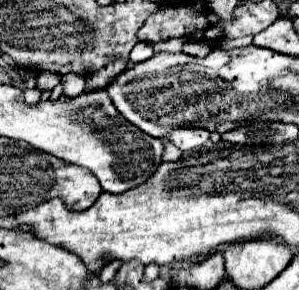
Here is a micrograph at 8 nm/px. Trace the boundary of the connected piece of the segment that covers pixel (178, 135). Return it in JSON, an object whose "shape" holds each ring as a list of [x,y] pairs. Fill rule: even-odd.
{"shape":[[[177,128],[167,136],[179,150],[197,150],[209,140],[209,130],[205,128]]]}

